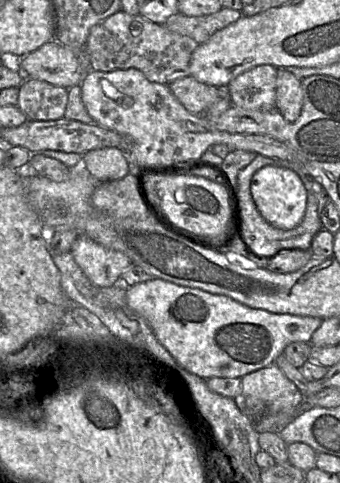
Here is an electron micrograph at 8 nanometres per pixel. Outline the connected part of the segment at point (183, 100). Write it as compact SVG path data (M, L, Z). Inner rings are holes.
M186 76L174 80L168 84L169 89L178 101L191 113L196 115L204 115L209 107L221 97L221 89L227 87L215 87L199 82L192 76Z

